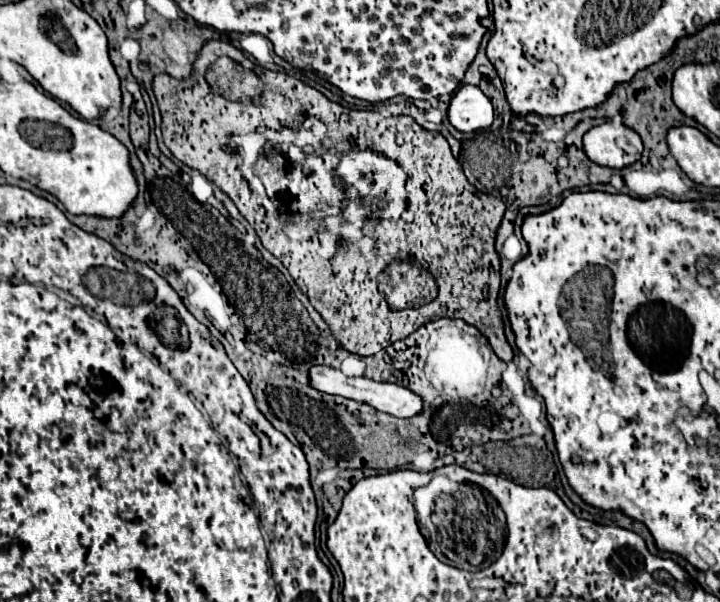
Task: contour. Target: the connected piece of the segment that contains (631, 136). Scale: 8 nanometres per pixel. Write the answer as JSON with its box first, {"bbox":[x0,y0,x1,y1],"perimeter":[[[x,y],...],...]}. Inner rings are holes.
{"bbox":[584,123,644,169],"perimeter":[[[602,123],[592,127],[584,135],[584,153],[586,157],[602,167],[624,169],[632,163],[640,161],[644,145],[636,131],[620,125],[614,127],[612,123]]]}

